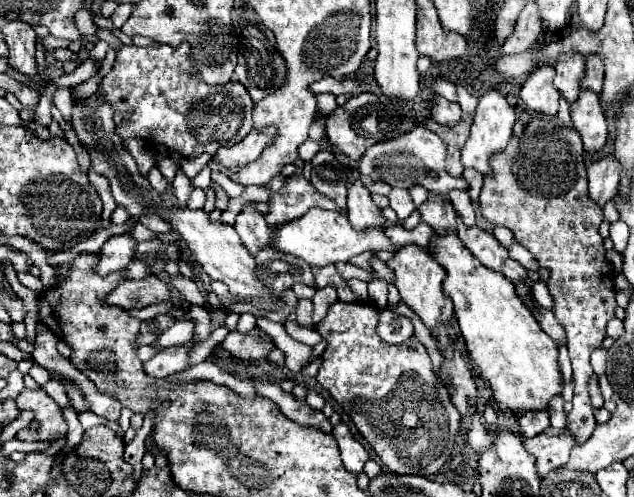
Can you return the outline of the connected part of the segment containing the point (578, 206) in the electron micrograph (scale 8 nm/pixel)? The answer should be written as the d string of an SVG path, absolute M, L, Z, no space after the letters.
M532 118L524 134L520 138L512 138L506 146L506 152L500 152L492 160L494 176L484 178L482 194L480 194L480 210L482 216L492 224L504 224L508 226L516 240L520 240L532 256L538 260L540 266L550 270L548 290L554 300L554 316L562 324L566 338L568 338L568 350L570 360L574 368L574 408L566 414L566 430L574 436L576 444L584 444L586 438L590 438L596 420L594 410L590 406L590 394L588 394L588 380L594 374L590 366L590 354L594 348L602 346L602 340L606 336L606 324L614 318L616 310L616 298L614 298L614 276L616 272L606 262L602 236L598 234L598 226L602 224L602 208L594 204L588 196L588 180L586 180L586 164L584 164L584 148L582 140L578 140L578 132L574 132L572 126L558 126L552 120L540 120Z

